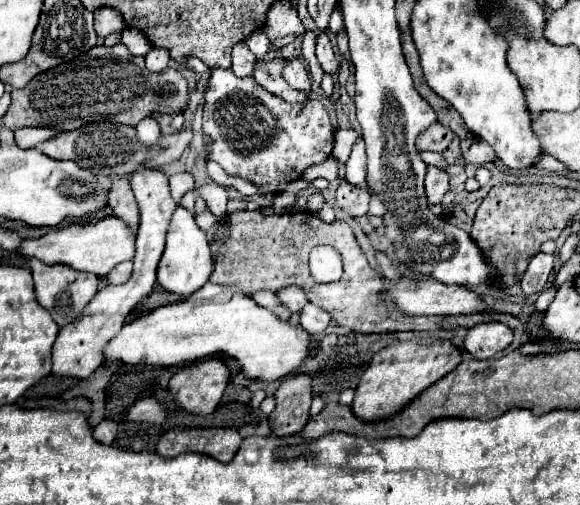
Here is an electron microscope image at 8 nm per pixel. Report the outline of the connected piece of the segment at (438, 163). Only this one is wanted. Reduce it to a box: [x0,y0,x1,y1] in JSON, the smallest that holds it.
[420,153,448,169]

